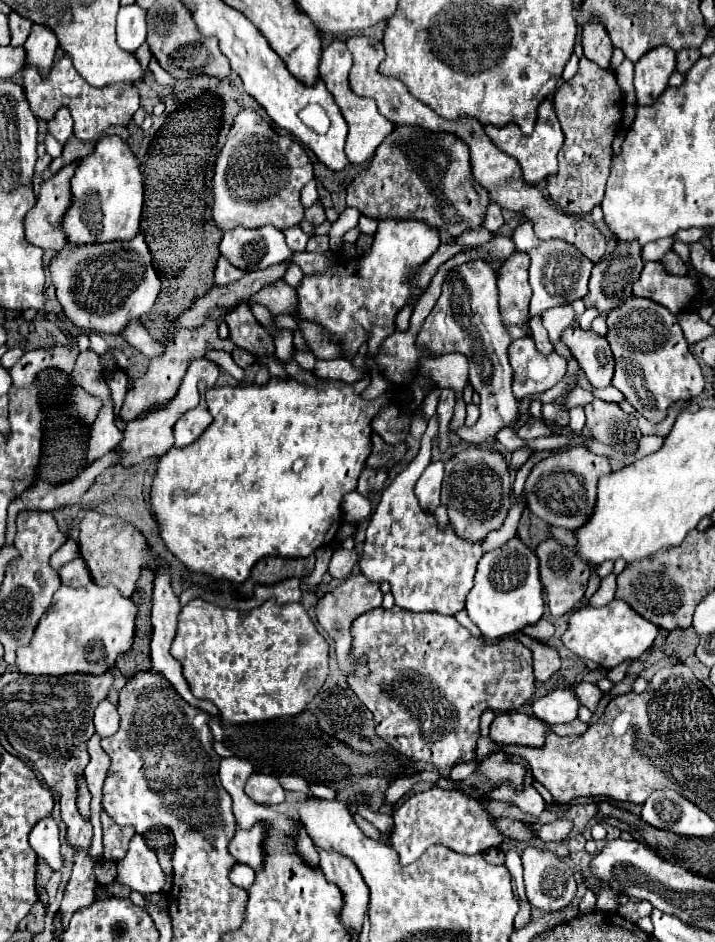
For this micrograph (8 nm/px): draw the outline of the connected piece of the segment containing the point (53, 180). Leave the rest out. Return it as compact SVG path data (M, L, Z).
M75 163L71 165L63 165L55 175L51 175L49 179L45 179L41 183L41 189L37 193L37 201L35 207L25 215L23 225L25 225L25 239L41 249L53 249L53 251L61 251L65 247L65 235L59 231L59 223L61 217L65 215L67 207L71 205L71 187L69 187L69 179L73 177L75 171Z

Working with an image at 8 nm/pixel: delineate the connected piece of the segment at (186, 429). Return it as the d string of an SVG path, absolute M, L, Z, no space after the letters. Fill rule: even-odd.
M201 383L199 385L199 405L187 413L183 413L179 417L179 421L175 423L173 431L175 431L175 447L187 447L191 445L193 441L199 439L199 435L211 425L211 413L207 411L207 405L205 405L205 385Z

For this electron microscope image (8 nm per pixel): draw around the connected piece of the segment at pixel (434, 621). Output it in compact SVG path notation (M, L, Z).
M399 607L371 609L357 617L351 627L353 659L367 659L369 675L365 679L347 677L347 685L359 701L373 713L375 733L385 739L397 753L411 761L427 761L439 771L451 769L455 763L475 759L475 743L479 739L479 717L491 709L517 709L535 693L533 657L517 639L503 639L497 645L485 645L475 639L455 617L439 613L413 613Z

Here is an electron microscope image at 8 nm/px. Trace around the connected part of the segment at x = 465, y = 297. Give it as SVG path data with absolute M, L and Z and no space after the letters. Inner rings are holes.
M481 259L455 267L443 283L443 293L417 335L417 349L421 355L429 355L431 351L437 355L459 351L467 357L469 381L481 395L479 421L473 427L463 426L455 432L467 443L493 447L497 443L495 433L501 427L513 425L519 417L519 401L511 391L513 371L507 357L511 341L497 307L497 273Z

